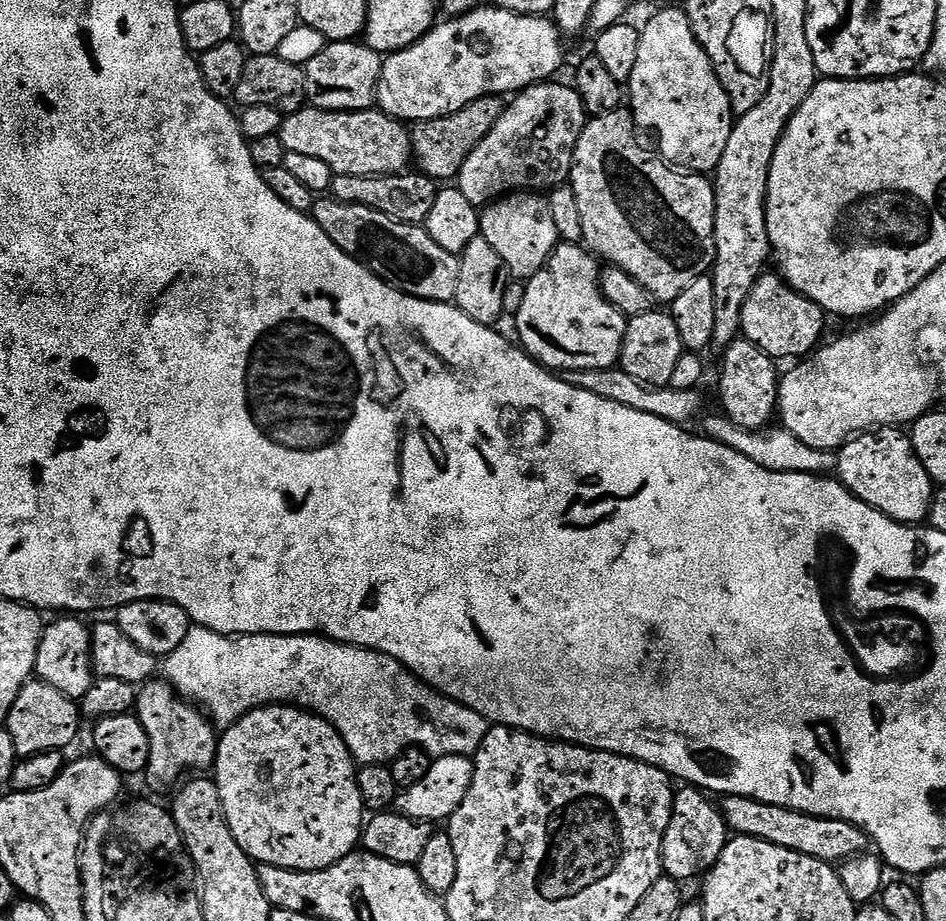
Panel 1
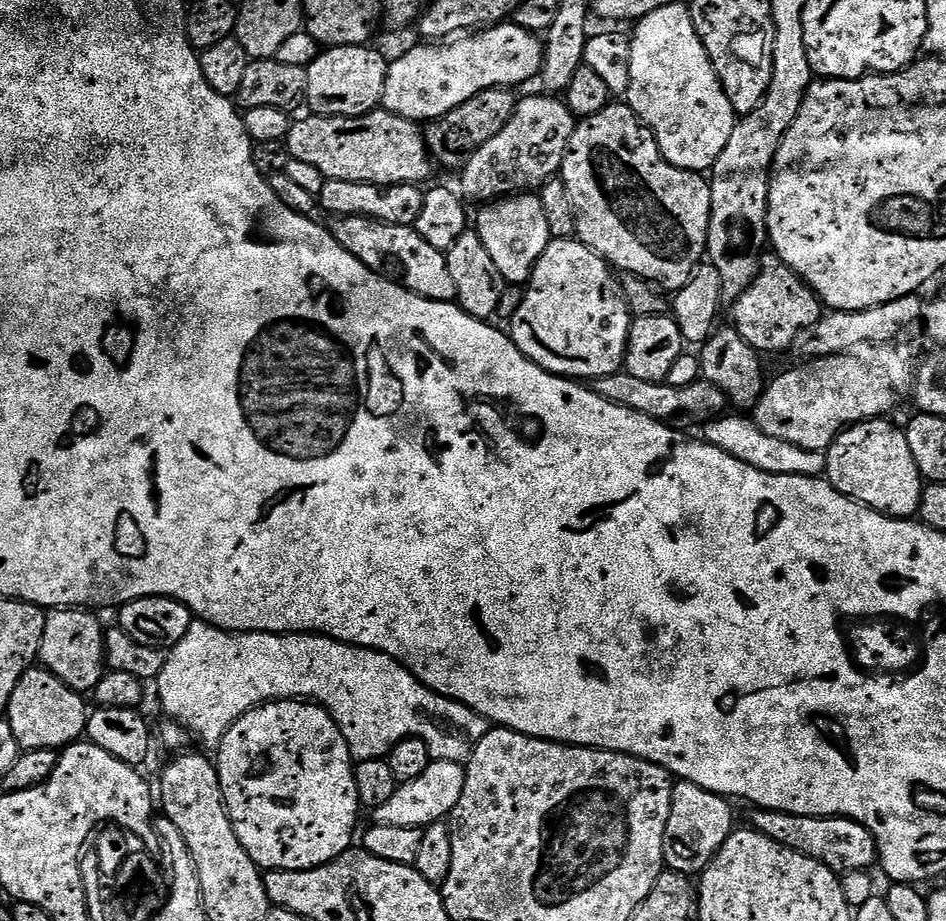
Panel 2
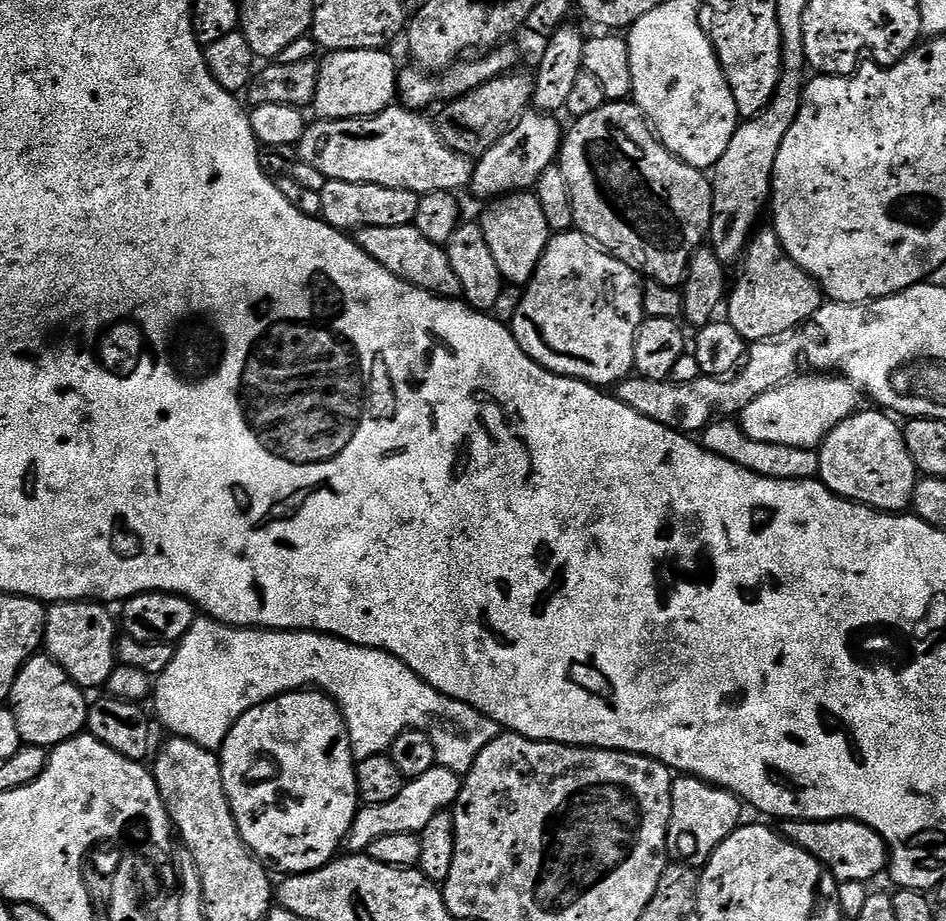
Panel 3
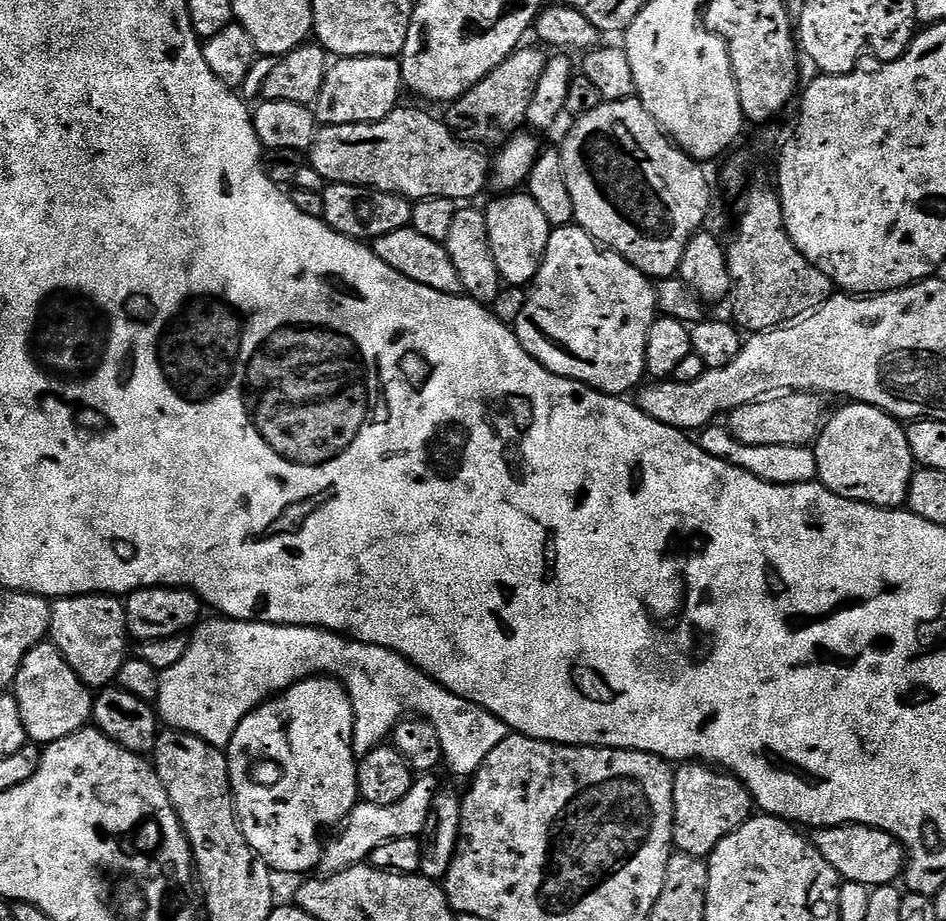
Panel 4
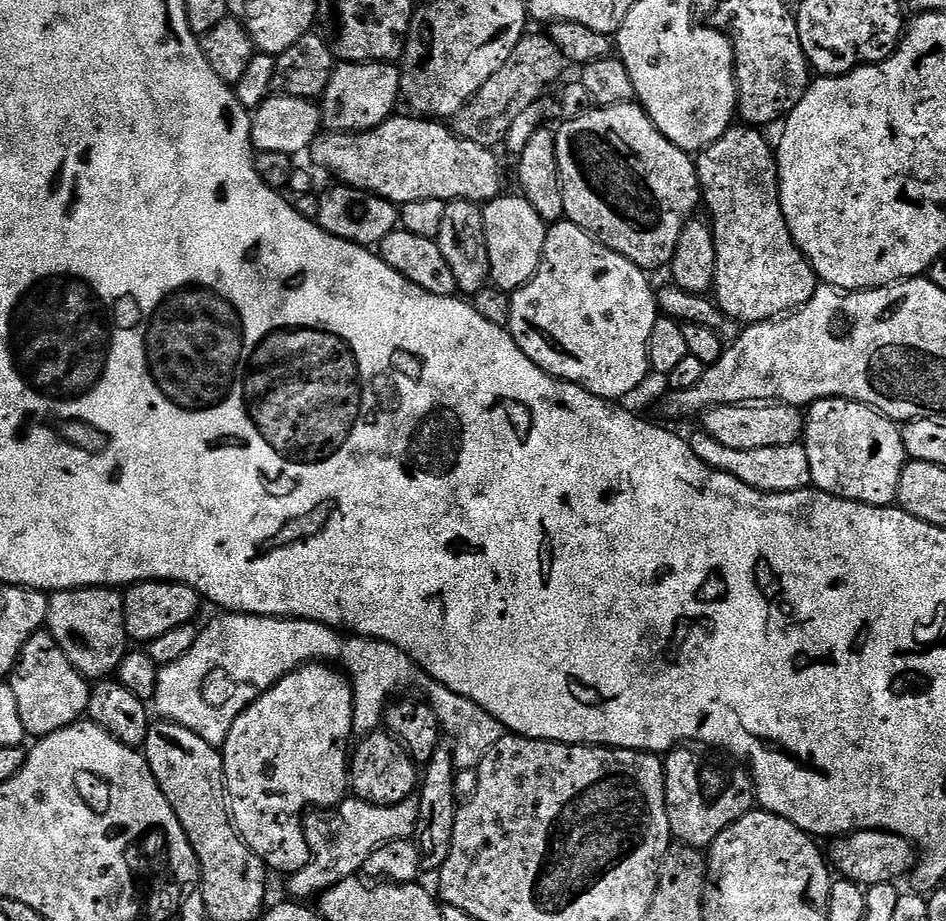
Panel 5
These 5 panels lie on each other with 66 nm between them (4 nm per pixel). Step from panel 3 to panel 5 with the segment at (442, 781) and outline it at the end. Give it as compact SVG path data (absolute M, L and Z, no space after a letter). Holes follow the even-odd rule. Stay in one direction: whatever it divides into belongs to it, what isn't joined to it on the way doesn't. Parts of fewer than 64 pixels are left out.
M348 798L339 805L340 829L336 836L328 829L327 815L312 814L307 817L306 831L308 846L312 849L312 859L300 872L287 877L289 897L300 902L319 897L321 892L335 888L337 884L357 874L363 873L366 858L382 846L395 840L412 840L421 827L420 806L409 798L397 804L367 804L359 798ZM312 816L312 817L311 817Z

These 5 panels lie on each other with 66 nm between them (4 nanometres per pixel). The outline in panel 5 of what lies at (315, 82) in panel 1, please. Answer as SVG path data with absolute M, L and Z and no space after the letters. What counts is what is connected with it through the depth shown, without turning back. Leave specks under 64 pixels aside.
M337 63L332 71L330 82L326 86L324 95L319 101L320 119L323 127L328 132L365 132L371 128L377 128L382 122L386 122L397 111L396 103L402 100L400 91L400 70L395 63L390 64L350 64Z

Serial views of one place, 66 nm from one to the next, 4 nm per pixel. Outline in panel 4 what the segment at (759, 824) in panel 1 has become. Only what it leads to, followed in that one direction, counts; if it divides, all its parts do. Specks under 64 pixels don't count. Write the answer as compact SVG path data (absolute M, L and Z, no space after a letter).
M840 824L837 828L817 828L810 836L812 845L834 866L841 881L850 884L864 884L870 890L881 888L883 884L896 884L906 872L904 845L890 833L868 824Z

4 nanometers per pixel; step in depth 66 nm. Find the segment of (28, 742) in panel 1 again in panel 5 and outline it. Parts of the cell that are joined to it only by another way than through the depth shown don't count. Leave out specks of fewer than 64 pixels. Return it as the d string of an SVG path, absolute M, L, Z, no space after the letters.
M46 630L34 633L30 642L26 642L16 671L10 677L10 683L18 701L18 710L22 713L22 724L26 726L29 737L43 738L85 719L92 693L89 681L73 666L62 646Z

